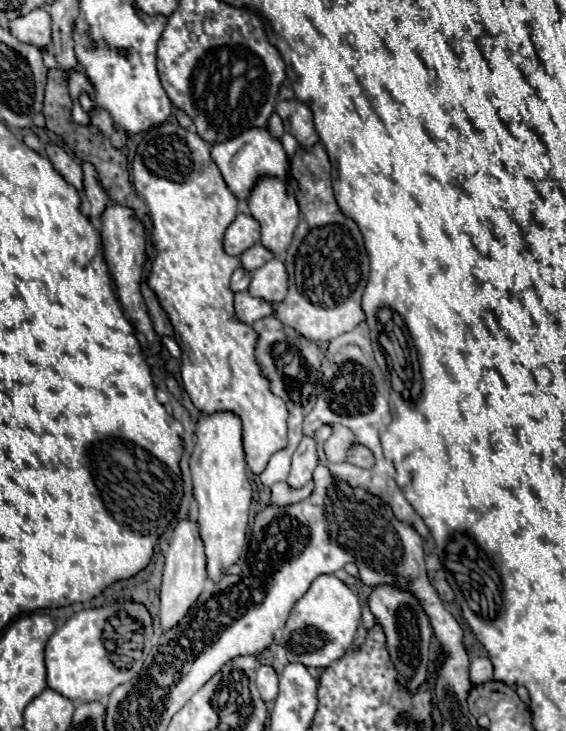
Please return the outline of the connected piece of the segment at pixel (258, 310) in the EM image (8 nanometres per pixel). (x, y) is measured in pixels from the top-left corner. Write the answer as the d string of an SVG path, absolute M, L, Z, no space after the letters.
M248 291L234 295L234 317L246 325L254 323L256 319L268 317L272 313L274 309L270 303L264 303L264 299L256 299L248 295Z

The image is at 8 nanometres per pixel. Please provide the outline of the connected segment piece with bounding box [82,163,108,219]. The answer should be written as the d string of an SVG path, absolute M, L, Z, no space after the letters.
M82 163L82 171L84 171L84 191L90 199L90 217L100 217L108 205L108 195L104 191L104 187L100 185L98 181L98 175L96 175L96 169L90 165L90 163Z

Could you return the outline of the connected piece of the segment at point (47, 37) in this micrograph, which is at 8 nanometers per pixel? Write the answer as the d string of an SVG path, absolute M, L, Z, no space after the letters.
M34 9L28 15L10 21L10 33L28 45L46 47L52 43L52 19L44 9Z

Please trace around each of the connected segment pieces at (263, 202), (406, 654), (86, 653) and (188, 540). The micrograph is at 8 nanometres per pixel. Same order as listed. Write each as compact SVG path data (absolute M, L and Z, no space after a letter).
M262 177L250 193L248 207L250 207L250 215L260 223L260 243L266 249L270 249L274 255L286 253L294 235L294 229L298 225L298 203L288 183L276 177Z
M388 585L372 589L368 607L386 635L386 647L392 665L396 667L398 673L398 685L414 693L428 679L428 667L430 667L432 627L428 623L428 617L424 615L424 609L420 607L420 603L416 603L414 595L408 595L408 591L396 591L396 587L388 587Z
M116 601L108 607L90 607L72 615L46 645L48 687L68 699L102 701L114 687L142 671L154 641L150 611L136 601Z
M190 517L176 523L170 547L166 553L164 575L162 575L162 593L160 593L160 623L162 627L174 627L186 613L188 607L198 599L206 583L206 557L204 543L198 533L198 523Z

